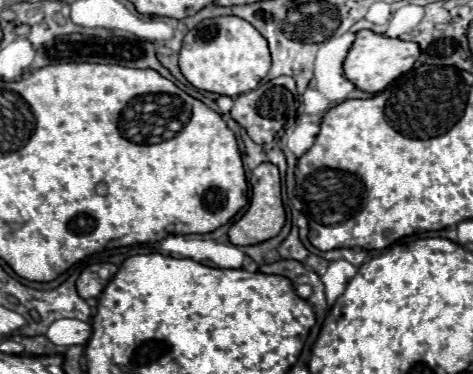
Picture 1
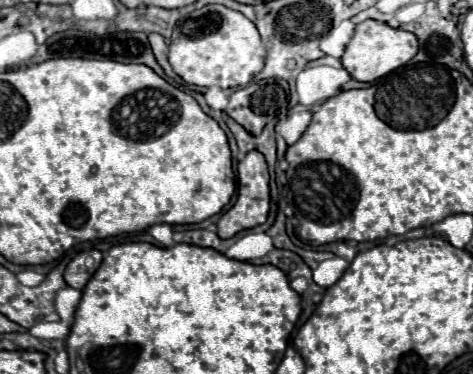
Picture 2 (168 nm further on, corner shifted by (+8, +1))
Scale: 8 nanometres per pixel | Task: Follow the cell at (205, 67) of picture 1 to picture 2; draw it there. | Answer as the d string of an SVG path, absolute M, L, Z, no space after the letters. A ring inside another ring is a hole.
M208 4L180 20L168 42L168 60L172 70L194 86L240 88L252 82L264 68L264 46L256 26L240 12L222 4Z

